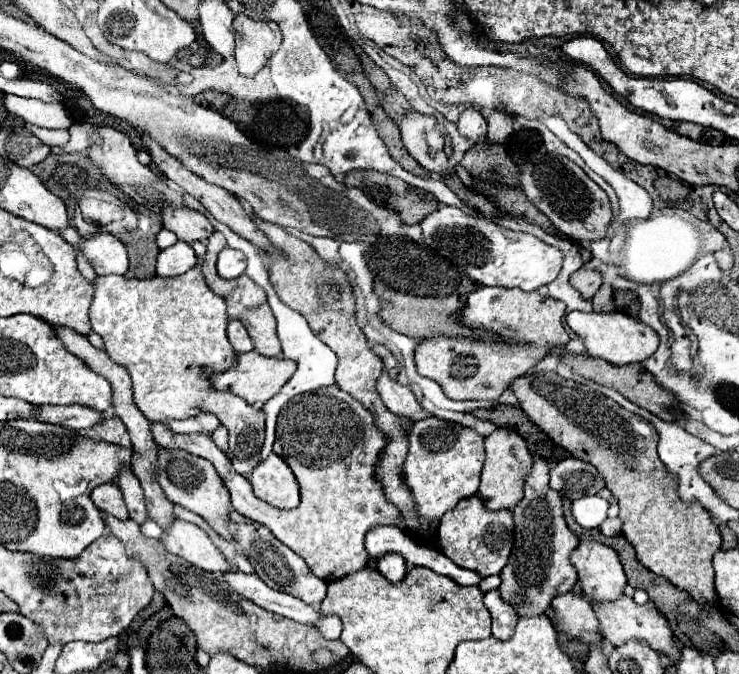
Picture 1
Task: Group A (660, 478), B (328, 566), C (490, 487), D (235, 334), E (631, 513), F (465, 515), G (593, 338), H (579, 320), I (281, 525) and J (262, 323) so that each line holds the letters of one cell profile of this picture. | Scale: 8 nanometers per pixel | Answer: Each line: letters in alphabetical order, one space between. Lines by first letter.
A E
B I
C
D
F
G H
J

